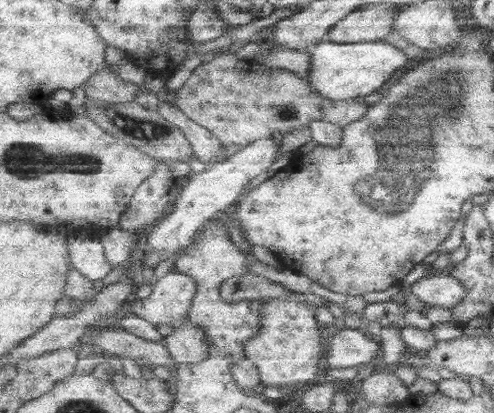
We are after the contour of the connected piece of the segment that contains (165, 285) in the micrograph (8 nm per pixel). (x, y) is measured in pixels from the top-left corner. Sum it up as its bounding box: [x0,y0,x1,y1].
[128,269,197,326]

